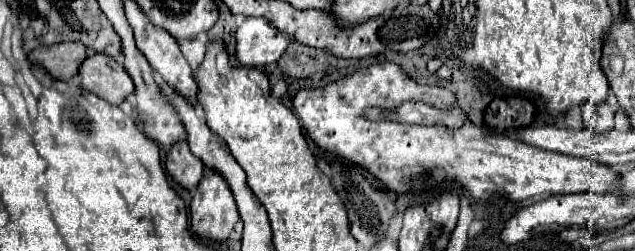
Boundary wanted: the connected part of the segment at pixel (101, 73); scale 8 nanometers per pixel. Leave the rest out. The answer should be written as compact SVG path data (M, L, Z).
M92 54L80 68L80 78L86 90L92 90L114 106L122 104L134 92L134 82L124 66L106 54Z

